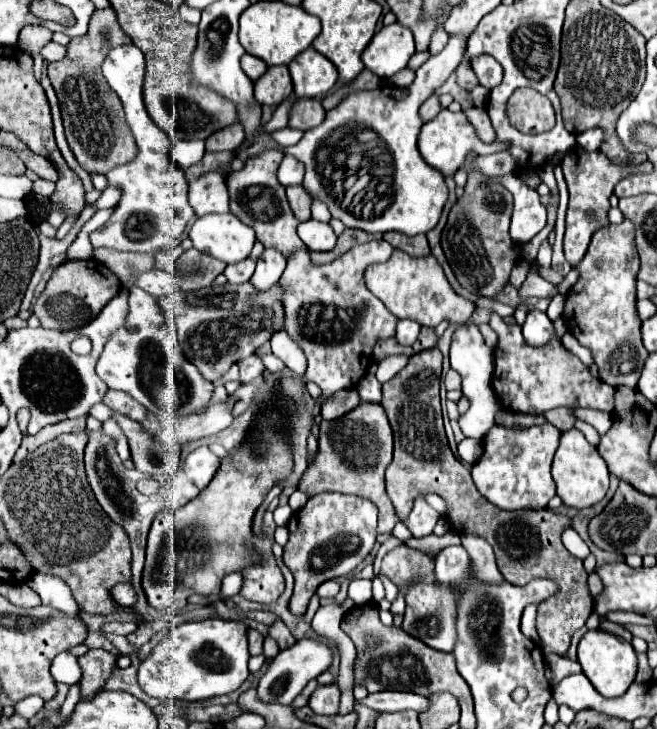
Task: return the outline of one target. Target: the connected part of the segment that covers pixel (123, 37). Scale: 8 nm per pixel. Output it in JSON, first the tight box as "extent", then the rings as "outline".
{"extent":[49,6,137,174],"outline":[[[109,6],[93,12],[87,34],[81,38],[71,38],[67,46],[67,56],[63,60],[49,62],[49,80],[61,104],[69,148],[87,172],[105,174],[111,168],[127,164],[137,156],[137,144],[125,122],[123,106],[101,74],[101,62],[105,60],[105,54],[113,46],[129,42],[131,38],[121,30],[115,10]]]}

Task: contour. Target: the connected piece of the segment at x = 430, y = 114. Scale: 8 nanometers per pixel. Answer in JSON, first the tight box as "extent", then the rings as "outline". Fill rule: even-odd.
{"extent":[419,94,441,122],"outline":[[[433,94],[425,104],[421,104],[421,108],[419,108],[419,116],[421,116],[423,122],[429,122],[429,120],[433,120],[433,118],[439,114],[439,110],[441,110],[441,106],[439,106],[439,98]]]}

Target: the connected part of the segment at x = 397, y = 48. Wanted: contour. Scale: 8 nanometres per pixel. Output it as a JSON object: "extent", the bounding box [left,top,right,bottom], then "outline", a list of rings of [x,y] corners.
{"extent":[361,22,415,78],"outline":[[[397,22],[391,26],[383,26],[369,46],[365,48],[361,60],[367,70],[371,70],[379,78],[391,78],[399,70],[407,66],[411,56],[415,54],[413,34],[399,26]]]}

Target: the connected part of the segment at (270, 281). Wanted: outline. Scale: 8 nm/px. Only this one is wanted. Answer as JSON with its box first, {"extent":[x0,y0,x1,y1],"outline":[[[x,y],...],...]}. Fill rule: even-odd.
{"extent":[251,248,287,290],"outline":[[[265,248],[265,252],[261,254],[261,258],[257,260],[257,268],[255,268],[255,274],[253,274],[251,282],[259,290],[271,288],[275,282],[279,282],[281,274],[285,270],[285,264],[287,264],[287,258],[279,250]]]}

